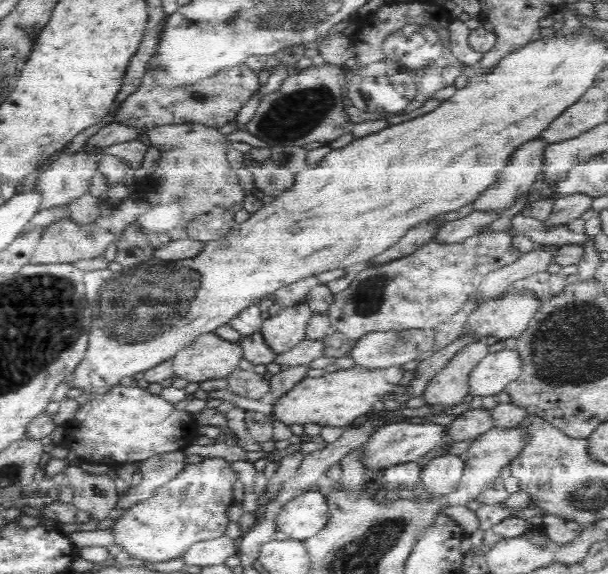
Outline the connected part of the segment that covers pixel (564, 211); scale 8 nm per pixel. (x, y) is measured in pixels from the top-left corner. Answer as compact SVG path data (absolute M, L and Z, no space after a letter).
M575 194L555 200L549 217L545 221L541 221L545 226L545 232L559 228L560 225L566 225L569 221L581 217L585 211L592 208L591 203L592 199L583 194Z

